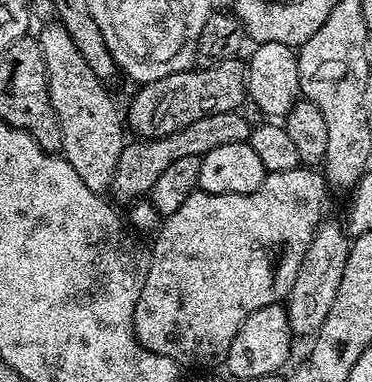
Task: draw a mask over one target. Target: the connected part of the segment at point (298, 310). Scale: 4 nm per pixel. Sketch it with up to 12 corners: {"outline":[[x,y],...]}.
{"outline":[[324,220],[284,299],[291,335],[324,324],[351,239]]}

